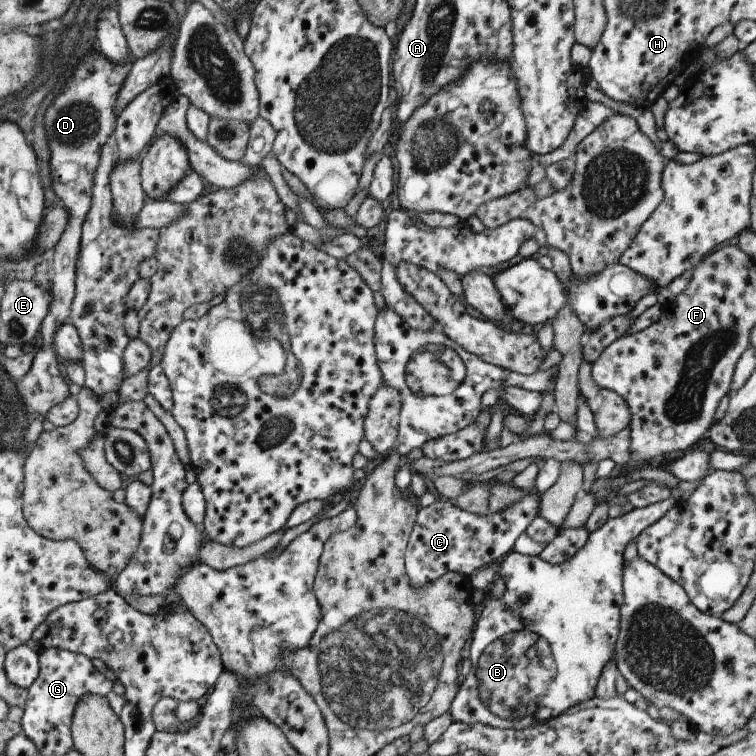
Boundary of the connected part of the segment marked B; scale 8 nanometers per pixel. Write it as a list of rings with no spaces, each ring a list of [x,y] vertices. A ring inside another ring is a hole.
[[[669,497],[608,518],[600,528],[588,534],[585,544],[563,564],[552,565],[538,555],[522,555],[513,550],[500,559],[495,576],[505,584],[503,594],[501,598],[487,597],[476,610],[464,669],[465,678],[458,686],[448,710],[451,722],[523,730],[541,720],[557,718],[572,706],[593,698],[599,676],[603,674],[603,666],[614,660],[613,646],[619,634],[619,608],[623,604],[621,574],[625,546],[631,540],[636,540],[636,536],[657,522],[674,505]],[[545,680],[549,680],[547,692],[535,702],[535,696],[541,692],[541,688],[531,688],[529,684],[539,686]]]

